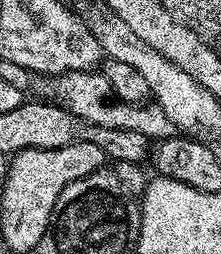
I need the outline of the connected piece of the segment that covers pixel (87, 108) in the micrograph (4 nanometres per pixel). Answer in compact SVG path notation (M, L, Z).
M68 70L65 74L54 75L54 101L73 112L81 120L89 124L97 124L97 128L117 128L125 132L141 132L148 140L170 138L176 133L175 125L165 116L165 112L154 104L129 104L121 100L109 88L109 80L105 80L102 72L95 70Z

